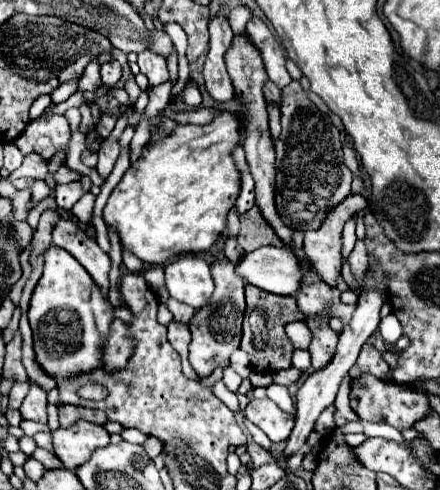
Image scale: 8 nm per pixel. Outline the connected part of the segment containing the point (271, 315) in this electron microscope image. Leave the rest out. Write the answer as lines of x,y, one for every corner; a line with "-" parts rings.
246,285
246,313
242,323
242,341
240,349
250,355
250,365
258,373
276,373
280,369
292,367
294,347
288,347
288,335
284,327
292,321
304,321
304,315
298,309
294,297
282,297
264,293
264,289
256,289
254,285

